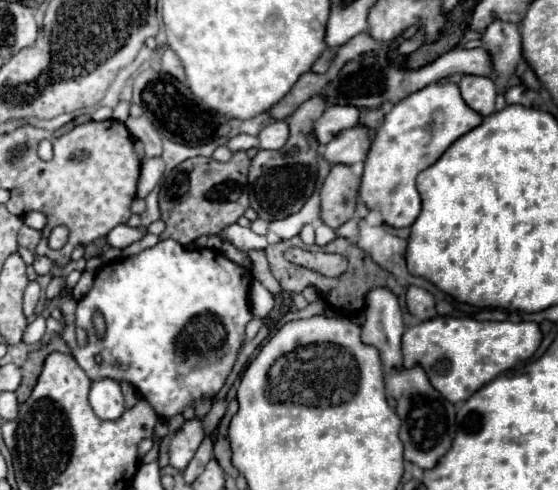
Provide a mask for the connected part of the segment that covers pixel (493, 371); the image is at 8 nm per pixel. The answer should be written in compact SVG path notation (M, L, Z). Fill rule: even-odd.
M438 316L408 328L402 336L404 366L420 364L430 384L452 404L466 402L498 374L526 362L542 340L534 322L480 322L474 318Z

